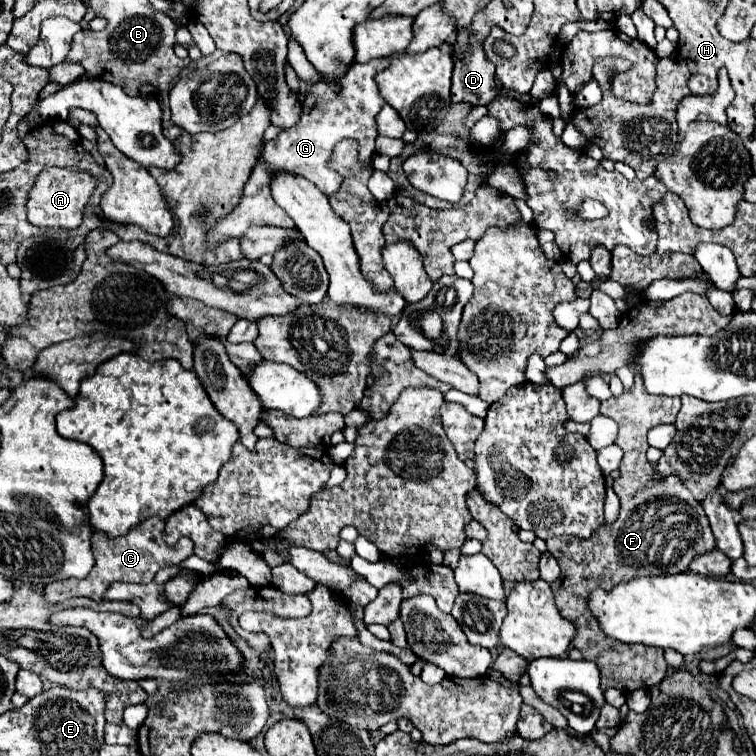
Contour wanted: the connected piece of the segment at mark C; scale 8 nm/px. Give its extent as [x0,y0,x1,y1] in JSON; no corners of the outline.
[43,517,194,603]

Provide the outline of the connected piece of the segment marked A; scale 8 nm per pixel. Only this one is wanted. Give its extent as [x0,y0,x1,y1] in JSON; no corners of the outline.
[27,167,99,231]

